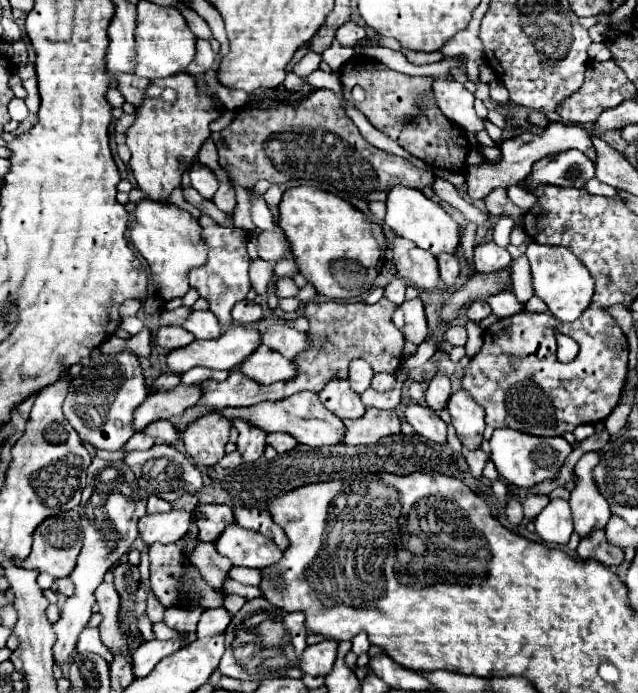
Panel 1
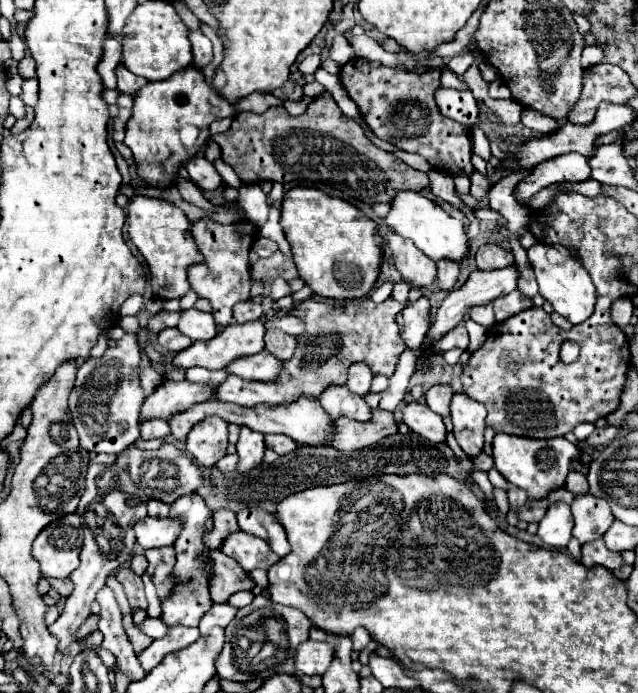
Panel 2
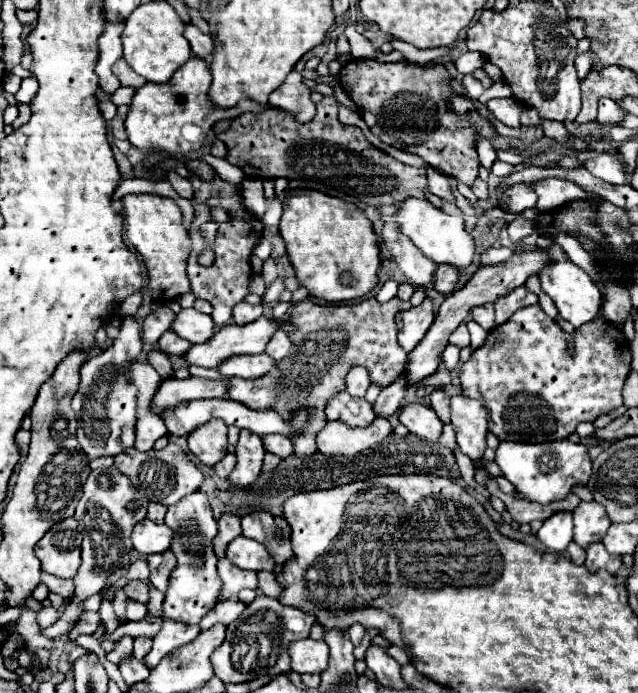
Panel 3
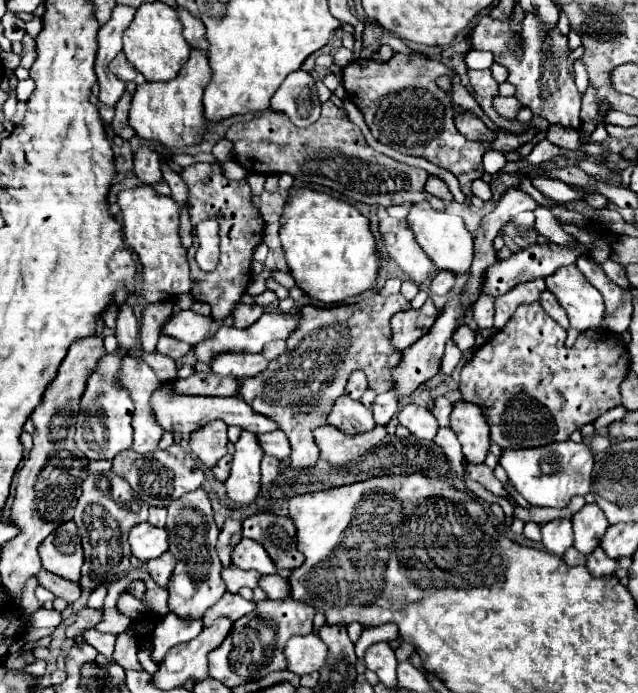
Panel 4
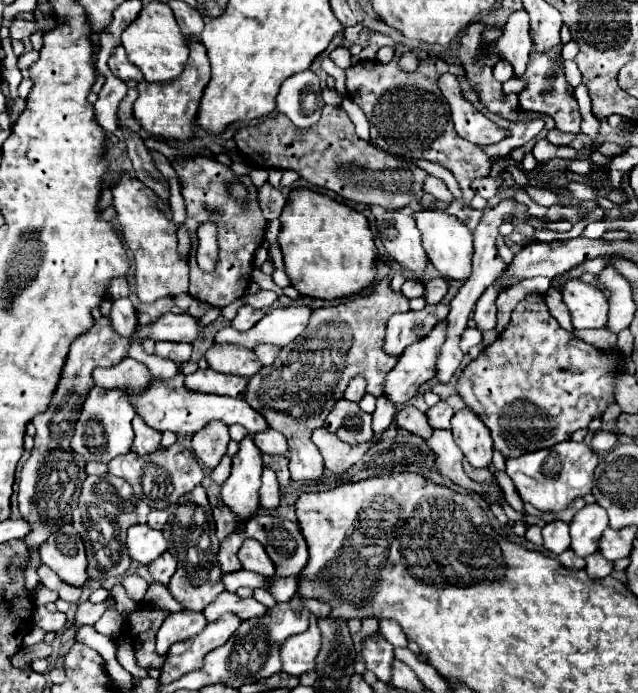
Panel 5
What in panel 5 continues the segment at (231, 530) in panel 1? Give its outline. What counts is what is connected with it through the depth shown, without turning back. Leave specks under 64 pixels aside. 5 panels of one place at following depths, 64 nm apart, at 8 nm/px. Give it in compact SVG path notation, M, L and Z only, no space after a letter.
M252 538L244 540L242 548L238 550L238 560L244 570L252 570L262 576L274 576L274 572L276 572L274 564L272 564L272 560L268 560L268 554L264 552L264 548Z

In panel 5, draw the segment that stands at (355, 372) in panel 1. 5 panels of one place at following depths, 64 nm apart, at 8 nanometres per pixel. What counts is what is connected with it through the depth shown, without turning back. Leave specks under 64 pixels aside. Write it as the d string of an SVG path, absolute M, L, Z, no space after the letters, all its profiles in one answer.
M354 376L344 392L344 398L346 400L352 400L352 402L360 402L360 398L366 394L366 380L364 376Z

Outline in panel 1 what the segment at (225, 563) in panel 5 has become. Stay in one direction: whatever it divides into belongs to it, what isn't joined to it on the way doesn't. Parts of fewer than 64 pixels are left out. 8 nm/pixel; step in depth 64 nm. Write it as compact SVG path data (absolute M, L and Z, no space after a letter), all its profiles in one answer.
M200 504L200 520L196 520L200 532L198 538L204 542L214 542L216 536L220 536L220 532L232 522L232 508L222 504Z

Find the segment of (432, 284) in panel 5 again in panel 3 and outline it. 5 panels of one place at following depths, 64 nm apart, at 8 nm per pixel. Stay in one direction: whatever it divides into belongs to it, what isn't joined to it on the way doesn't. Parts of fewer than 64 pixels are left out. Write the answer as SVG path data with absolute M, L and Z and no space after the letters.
M438 264L436 278L434 278L434 288L442 294L452 294L458 282L458 268L452 268L450 264Z

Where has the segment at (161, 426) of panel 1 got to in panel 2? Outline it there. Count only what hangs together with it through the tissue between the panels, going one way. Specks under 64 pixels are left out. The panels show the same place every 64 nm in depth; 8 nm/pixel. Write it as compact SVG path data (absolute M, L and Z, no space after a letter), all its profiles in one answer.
M146 420L140 424L140 436L144 440L150 440L150 438L166 438L170 436L170 428L168 428L168 422L166 420Z

